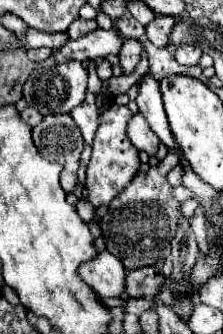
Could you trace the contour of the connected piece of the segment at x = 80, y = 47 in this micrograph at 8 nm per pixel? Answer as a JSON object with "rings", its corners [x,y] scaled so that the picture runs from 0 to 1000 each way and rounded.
{"rings":[[[525,84],[498,90],[417,90],[345,120],[300,120],[283,144],[256,150],[247,174],[256,192],[283,192],[300,180],[399,180],[399,174],[471,174],[489,162],[534,162],[552,138],[552,120],[534,108]]]}

